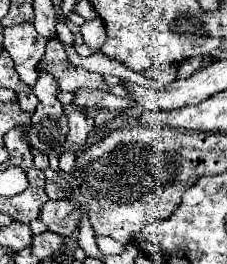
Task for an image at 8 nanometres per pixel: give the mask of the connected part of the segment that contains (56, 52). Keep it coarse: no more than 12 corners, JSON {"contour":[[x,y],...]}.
{"contour":[[63,43],[47,45],[37,65],[49,69],[59,89],[83,87],[107,91],[99,73],[91,73],[67,59]]}

